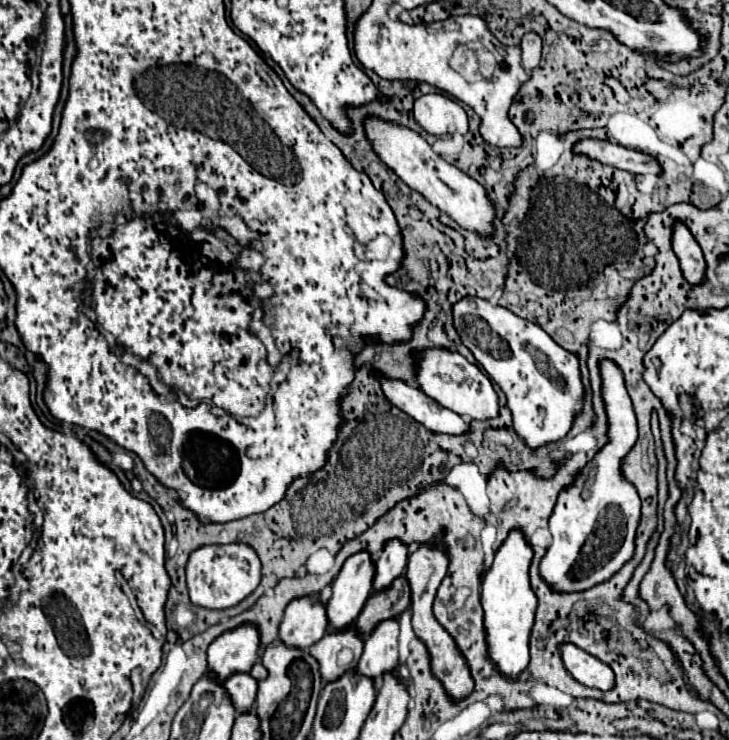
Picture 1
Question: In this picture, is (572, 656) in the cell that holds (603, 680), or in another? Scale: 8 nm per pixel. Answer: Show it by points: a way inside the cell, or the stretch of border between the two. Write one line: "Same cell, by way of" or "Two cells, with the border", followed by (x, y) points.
Same cell, by way of (587, 667)

